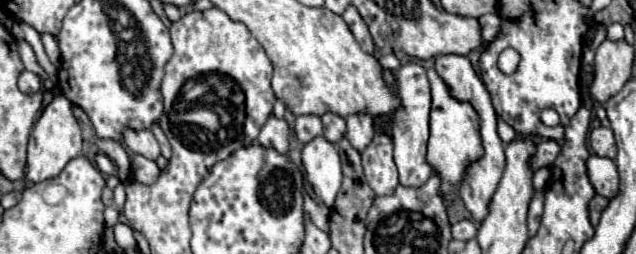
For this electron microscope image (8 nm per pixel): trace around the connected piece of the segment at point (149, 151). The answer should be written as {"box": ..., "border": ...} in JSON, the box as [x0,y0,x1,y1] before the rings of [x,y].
{"box":[124,129,160,159],"border":[[[126,129],[124,131],[124,143],[128,145],[128,149],[132,153],[144,155],[146,159],[158,159],[160,155],[160,147],[156,137],[152,135],[152,131],[134,131],[134,129]]]}

